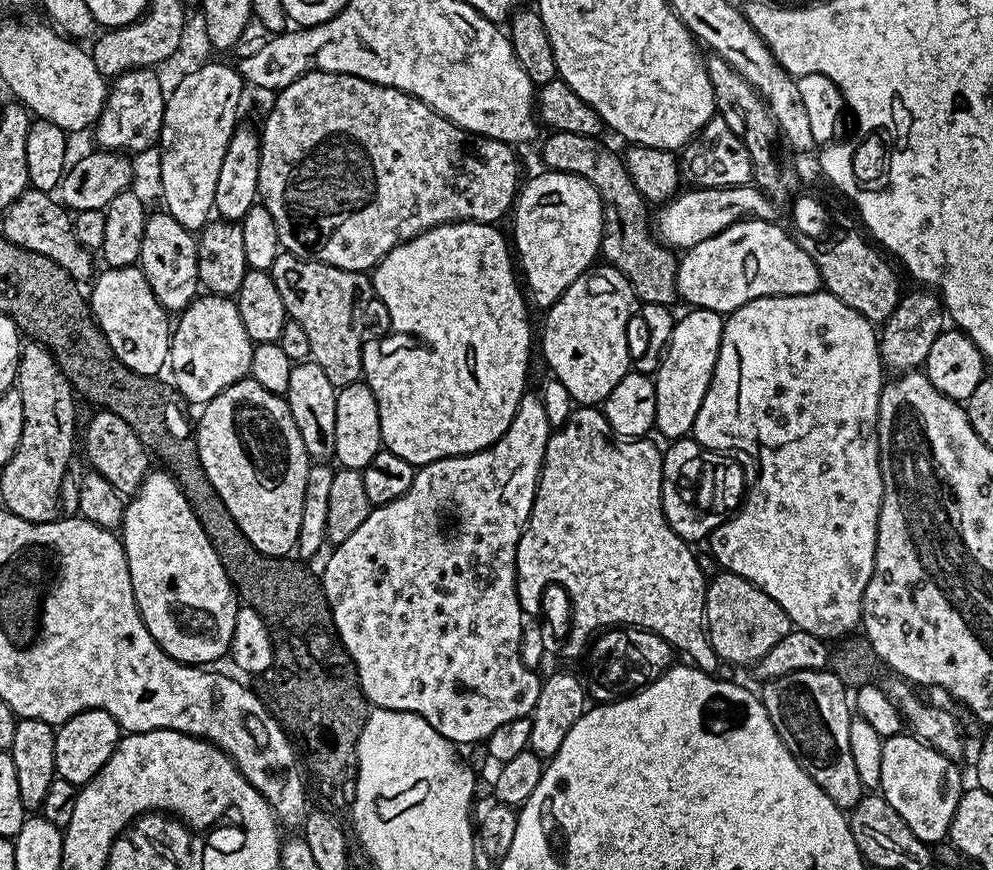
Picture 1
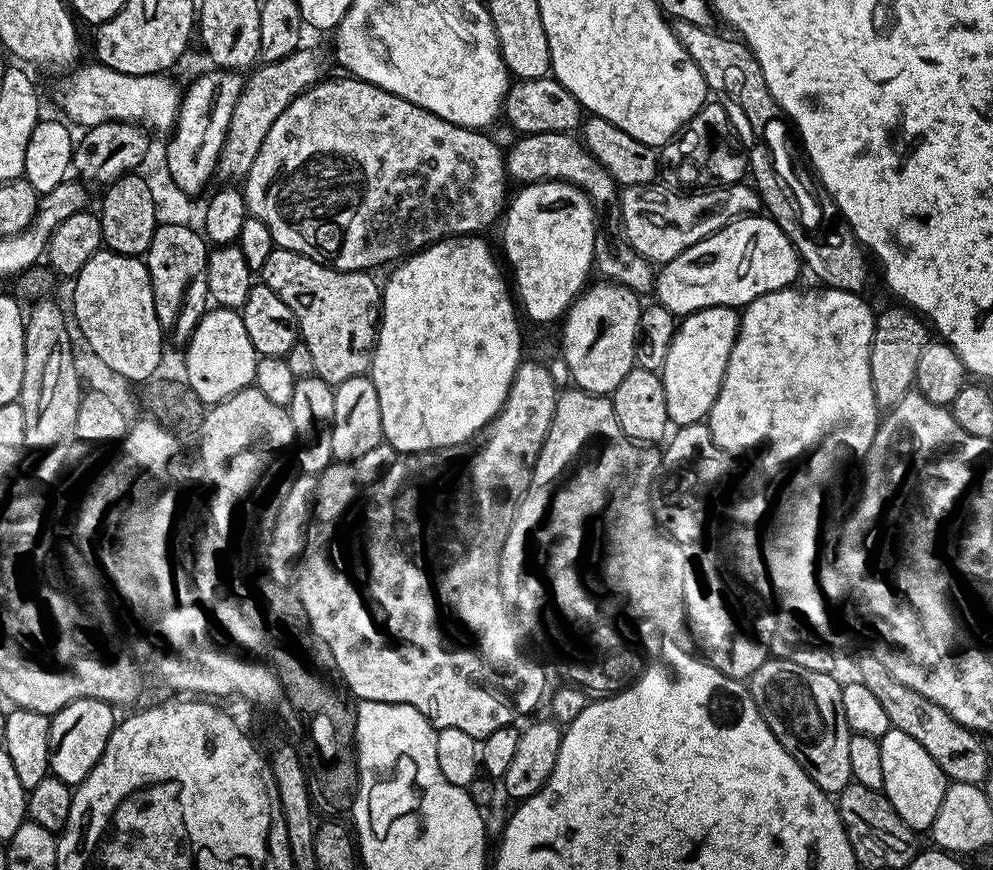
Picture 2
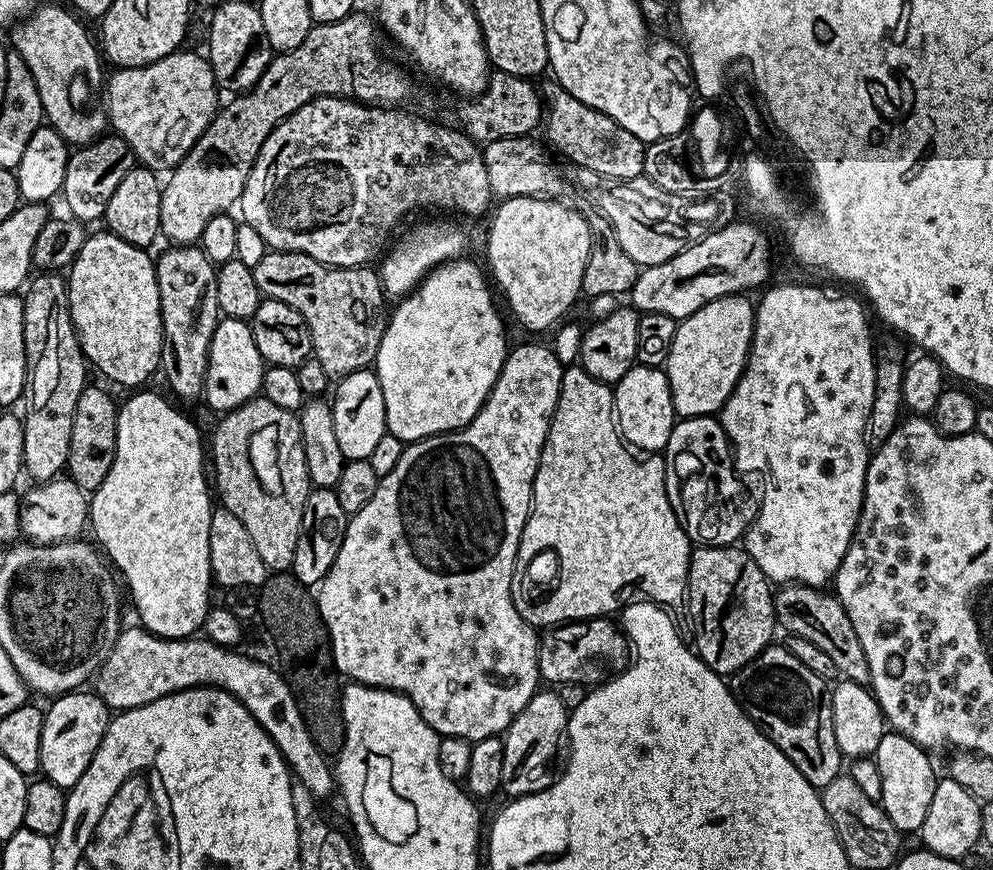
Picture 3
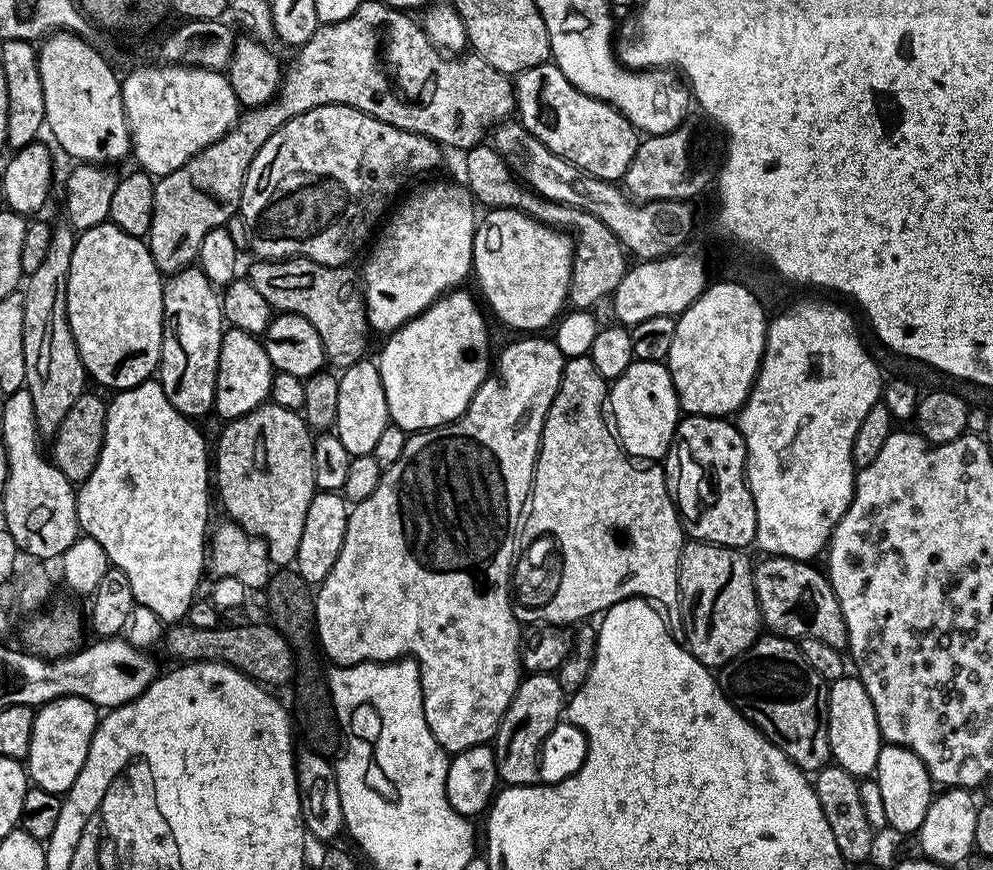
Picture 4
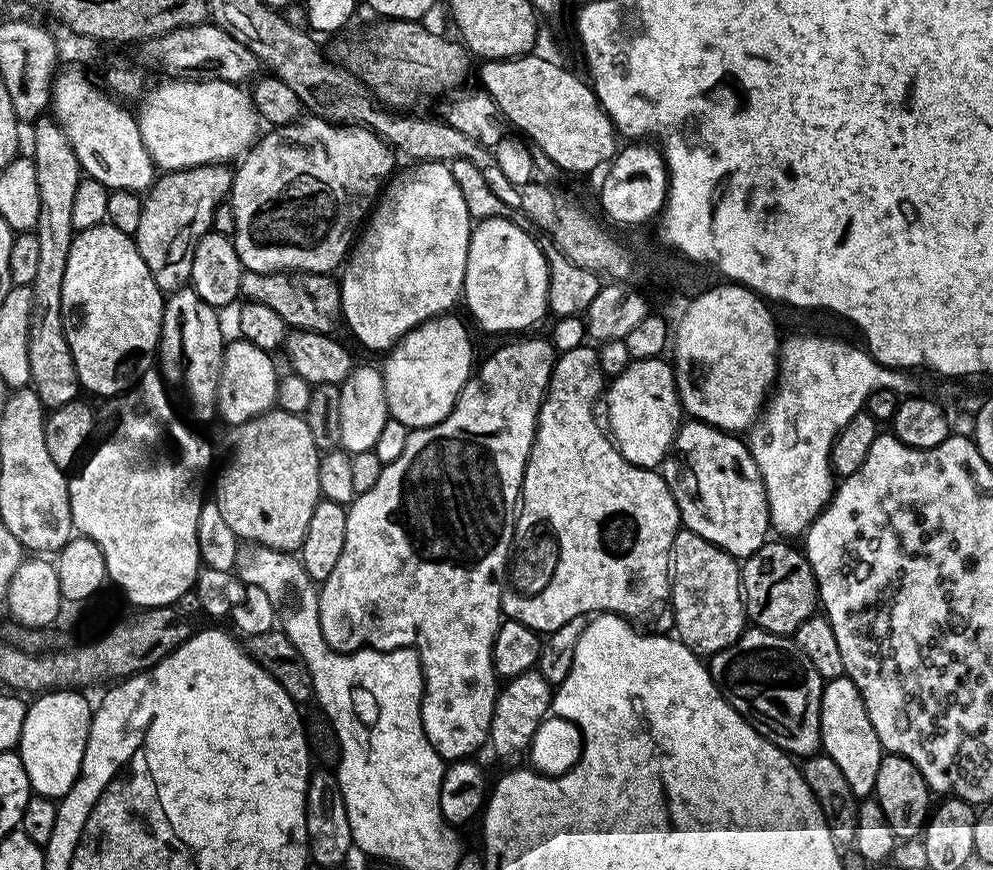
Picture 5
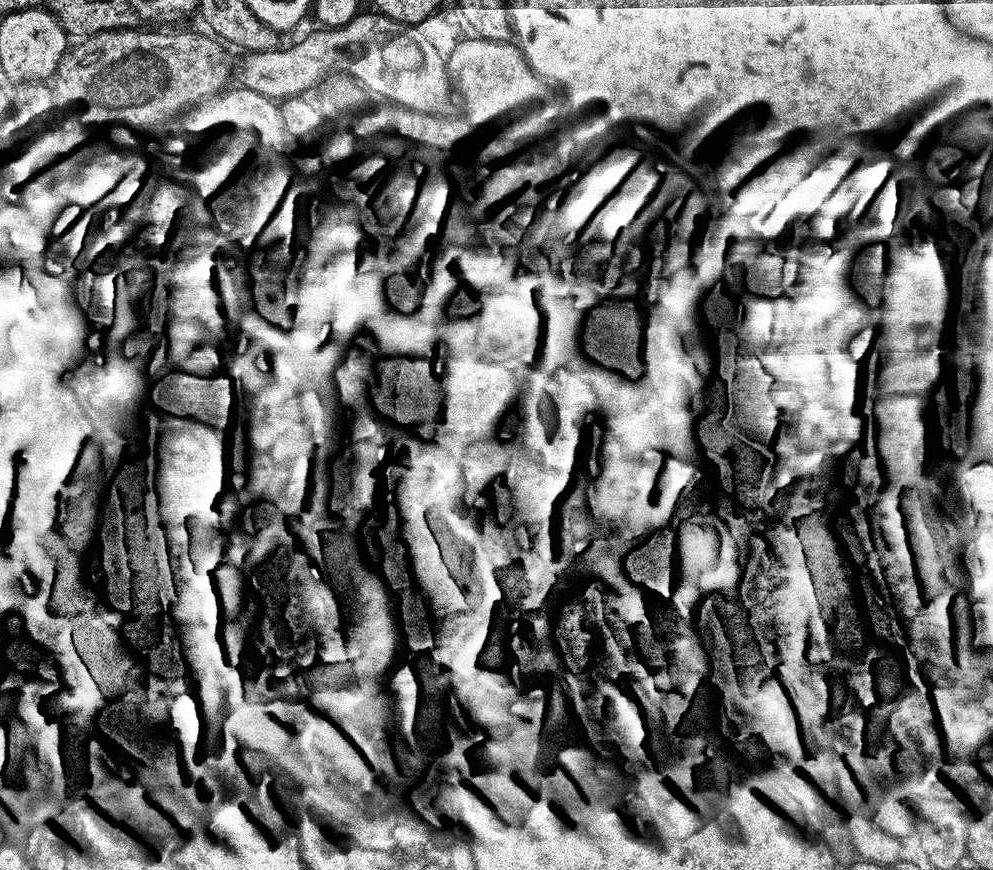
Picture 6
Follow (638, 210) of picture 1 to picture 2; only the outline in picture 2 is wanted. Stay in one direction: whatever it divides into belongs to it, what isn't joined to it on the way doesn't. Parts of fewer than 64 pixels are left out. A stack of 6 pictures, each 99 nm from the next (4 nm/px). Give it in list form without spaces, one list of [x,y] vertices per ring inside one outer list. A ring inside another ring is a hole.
[[[570,132],[521,135],[517,140],[520,141],[512,149],[509,147],[506,152],[509,177],[513,181],[520,180],[519,182],[560,180],[563,184],[573,184],[575,188],[582,189],[588,195],[592,209],[596,211],[598,231],[594,257],[595,271],[600,271],[605,281],[626,286],[631,292],[651,293],[654,288],[653,265],[637,254],[628,241],[622,238],[622,196],[615,178],[601,166],[598,158],[594,158],[583,143]]]

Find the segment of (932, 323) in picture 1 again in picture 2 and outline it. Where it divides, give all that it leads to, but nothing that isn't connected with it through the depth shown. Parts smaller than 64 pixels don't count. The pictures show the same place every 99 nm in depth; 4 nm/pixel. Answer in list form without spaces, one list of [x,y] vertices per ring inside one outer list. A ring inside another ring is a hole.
[[[907,306],[888,308],[876,316],[876,325],[870,346],[870,382],[874,386],[876,407],[893,408],[907,392],[913,391],[916,371],[922,350],[930,343],[930,328],[913,309]]]

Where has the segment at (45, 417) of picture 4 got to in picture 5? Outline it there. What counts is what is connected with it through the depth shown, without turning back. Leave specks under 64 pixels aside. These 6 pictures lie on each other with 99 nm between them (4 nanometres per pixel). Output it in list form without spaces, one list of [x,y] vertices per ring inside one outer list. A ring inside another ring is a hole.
[[[40,118],[34,124],[36,133],[32,136],[32,152],[30,158],[38,174],[38,222],[34,229],[38,238],[39,261],[38,274],[30,286],[32,289],[32,317],[30,318],[30,334],[28,335],[28,353],[30,354],[31,387],[36,389],[38,398],[45,409],[53,410],[77,399],[81,395],[80,379],[74,366],[74,358],[70,354],[70,346],[64,333],[62,318],[62,278],[66,278],[66,258],[70,258],[70,246],[74,229],[74,194],[78,191],[78,182],[82,179],[82,169],[66,134],[52,118]]]

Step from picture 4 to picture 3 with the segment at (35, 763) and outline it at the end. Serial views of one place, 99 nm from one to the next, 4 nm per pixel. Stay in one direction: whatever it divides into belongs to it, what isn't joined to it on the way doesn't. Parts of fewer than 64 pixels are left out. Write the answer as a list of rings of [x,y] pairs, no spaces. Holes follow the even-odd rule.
[[[92,690],[66,692],[55,697],[49,704],[52,705],[47,705],[42,726],[40,772],[43,779],[67,790],[74,786],[74,782],[78,782],[78,778],[82,778],[82,774],[86,774],[90,758],[94,758],[102,738],[108,732],[110,709],[104,699]]]

